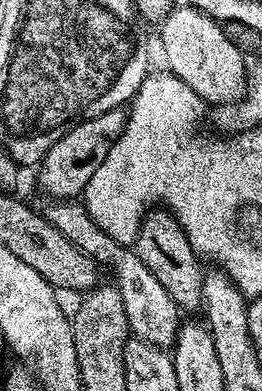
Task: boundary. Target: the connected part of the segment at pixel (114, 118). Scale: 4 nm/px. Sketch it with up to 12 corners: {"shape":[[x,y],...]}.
{"shape":[[119,108],[71,126],[39,162],[39,188],[79,198],[122,135]]}

